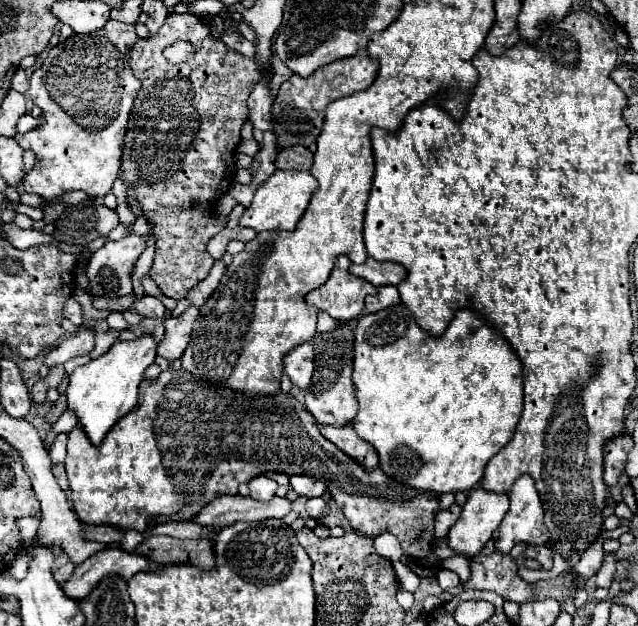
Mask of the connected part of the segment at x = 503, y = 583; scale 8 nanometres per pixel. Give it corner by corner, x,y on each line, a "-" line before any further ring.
491,553
491,555
477,555
471,559
471,579
465,583
465,589
487,589
499,593
503,599
525,603
533,597
531,583
526,583
518,576
518,566
509,553

